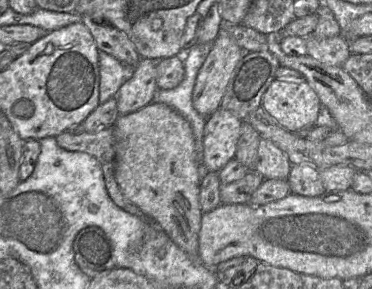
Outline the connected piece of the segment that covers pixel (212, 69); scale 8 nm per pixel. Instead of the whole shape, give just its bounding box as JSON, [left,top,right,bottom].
[192,30,244,118]

